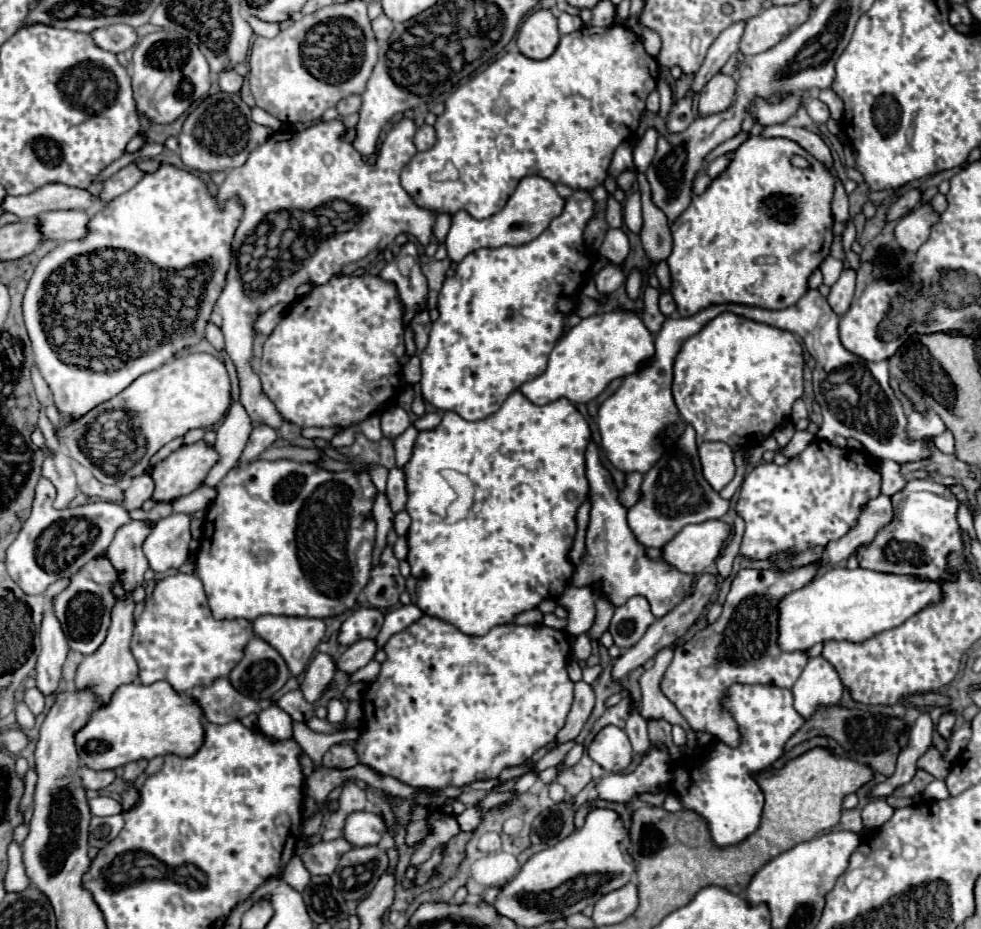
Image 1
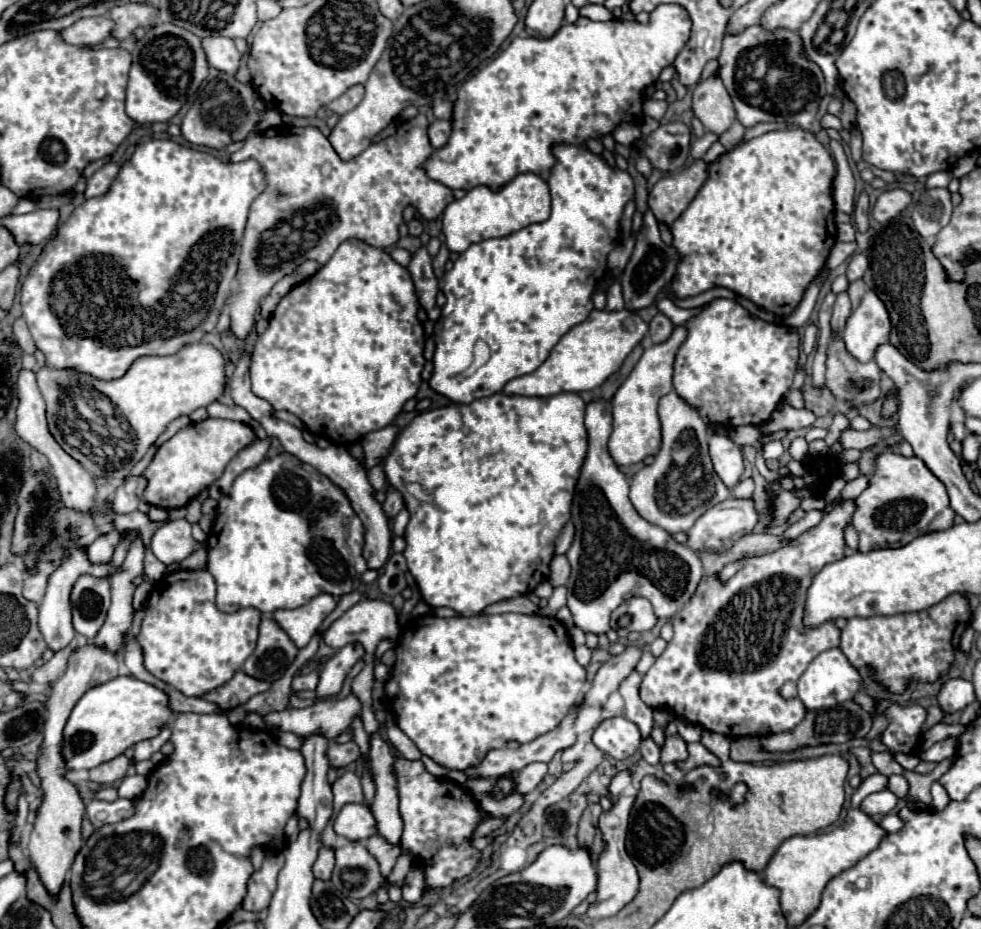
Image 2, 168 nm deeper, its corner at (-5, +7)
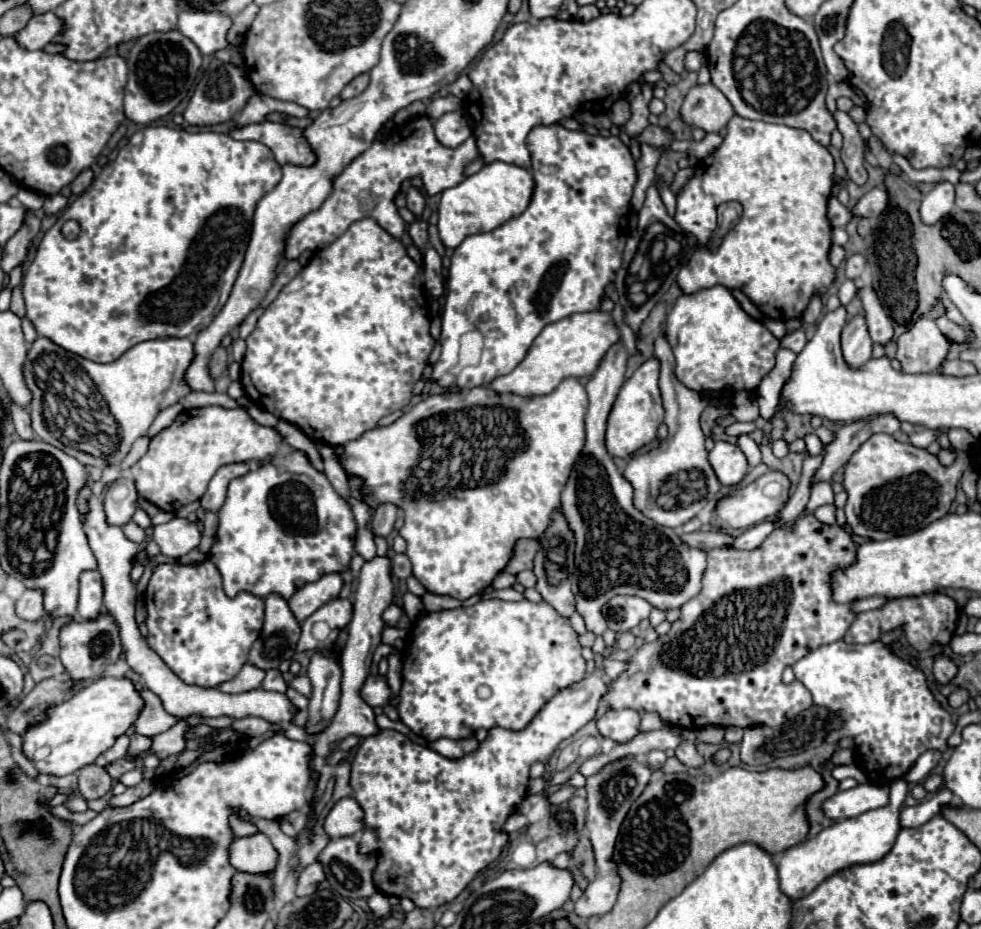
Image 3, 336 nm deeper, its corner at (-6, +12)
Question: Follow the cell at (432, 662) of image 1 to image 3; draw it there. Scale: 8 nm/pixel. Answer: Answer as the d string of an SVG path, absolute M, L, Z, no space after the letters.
M479 600L469 608L427 612L415 622L411 632L413 638L403 656L403 686L397 712L401 722L425 740L469 738L477 728L489 730L493 726L521 730L549 698L585 676L585 660L575 630L547 602Z

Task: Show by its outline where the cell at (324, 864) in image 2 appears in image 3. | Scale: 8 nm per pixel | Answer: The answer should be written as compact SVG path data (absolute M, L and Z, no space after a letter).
M313 862L313 864L309 864L309 866L299 874L295 894L297 894L297 896L311 896L311 894L317 890L319 882L323 882L323 880L325 880L325 874L323 874L321 864L319 864L319 862Z

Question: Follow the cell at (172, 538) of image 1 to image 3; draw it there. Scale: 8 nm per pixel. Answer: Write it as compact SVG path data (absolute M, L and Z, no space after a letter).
M173 518L167 524L155 526L153 540L159 544L161 554L167 558L181 558L201 542L199 526L187 518Z

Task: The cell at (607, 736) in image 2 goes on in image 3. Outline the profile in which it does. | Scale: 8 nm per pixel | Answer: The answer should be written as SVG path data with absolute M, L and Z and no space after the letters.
M631 708L623 710L607 710L599 720L597 728L603 736L615 740L615 742L629 742L639 732L641 714Z

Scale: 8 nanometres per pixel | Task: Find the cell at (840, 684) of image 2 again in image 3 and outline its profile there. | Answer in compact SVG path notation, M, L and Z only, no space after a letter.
M843 640L819 646L805 658L793 664L795 678L805 684L805 688L813 696L815 706L823 706L833 714L843 718L843 726L827 734L825 742L837 742L841 738L853 738L855 742L855 762L867 774L871 784L889 786L891 782L903 778L907 770L915 764L915 760L925 750L947 750L947 738L955 730L955 722L947 708L935 698L933 690L925 682L925 674L903 662L897 654L893 654L881 640L869 644L847 644Z

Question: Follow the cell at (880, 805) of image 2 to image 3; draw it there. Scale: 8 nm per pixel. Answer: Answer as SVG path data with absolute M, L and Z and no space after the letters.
M859 784L851 790L837 792L831 798L827 798L821 808L823 814L831 820L845 820L859 816L863 812L887 806L889 802L889 788L887 786L875 786L875 784Z

